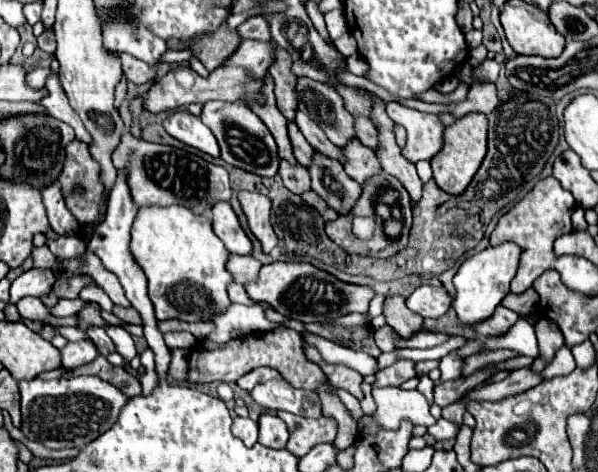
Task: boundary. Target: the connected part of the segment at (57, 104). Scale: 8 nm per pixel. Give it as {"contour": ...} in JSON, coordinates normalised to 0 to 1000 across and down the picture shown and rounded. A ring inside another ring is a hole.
{"contour":[[[87,157],[87,161],[80,165],[77,186],[84,191],[84,203],[77,203],[67,220],[80,233],[80,242],[84,242],[87,250],[97,250],[97,254],[110,258],[114,267],[120,267],[124,280],[127,280],[127,292],[137,297],[137,301],[144,301],[144,305],[151,309],[151,284],[147,284],[147,275],[140,271],[140,263],[137,263],[137,254],[130,250],[130,242],[117,229],[114,208],[110,208],[110,199],[104,195],[104,182],[100,182],[94,157]]]}

